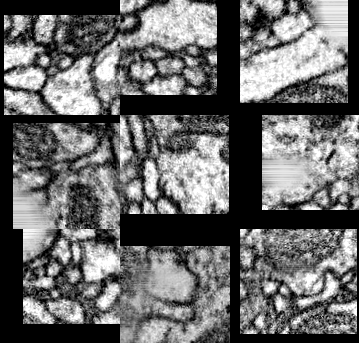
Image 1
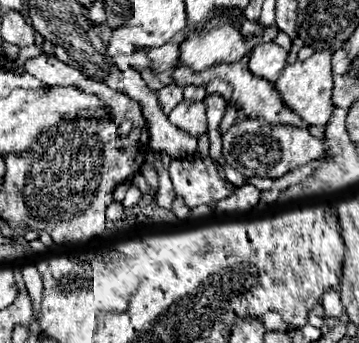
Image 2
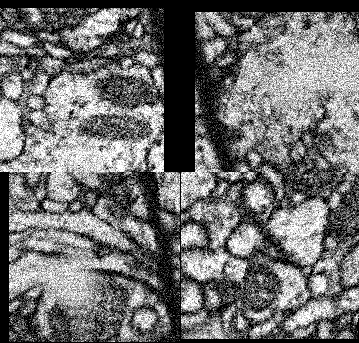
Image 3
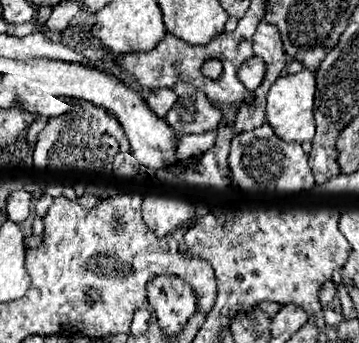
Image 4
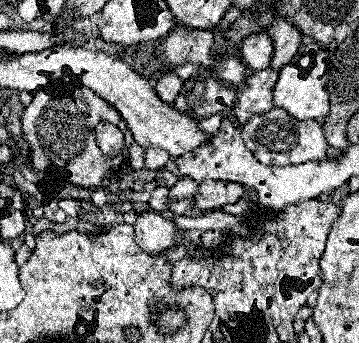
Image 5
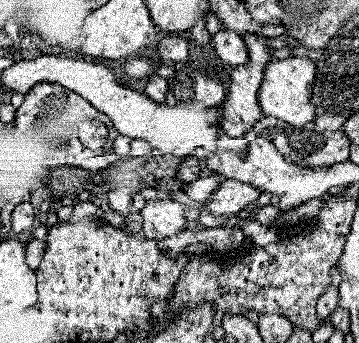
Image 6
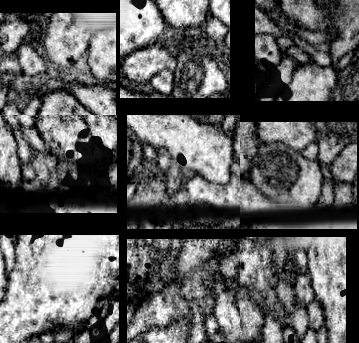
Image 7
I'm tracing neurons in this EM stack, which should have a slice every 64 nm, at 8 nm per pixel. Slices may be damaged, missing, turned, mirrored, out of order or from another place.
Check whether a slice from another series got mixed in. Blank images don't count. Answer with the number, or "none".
none

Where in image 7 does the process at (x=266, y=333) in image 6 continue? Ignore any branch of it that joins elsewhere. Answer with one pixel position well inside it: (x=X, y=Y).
(x=246, y=319)

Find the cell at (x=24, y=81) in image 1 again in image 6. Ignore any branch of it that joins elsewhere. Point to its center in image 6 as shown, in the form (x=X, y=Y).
(x=230, y=47)

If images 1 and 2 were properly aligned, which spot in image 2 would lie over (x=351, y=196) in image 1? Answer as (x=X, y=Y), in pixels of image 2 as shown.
(x=345, y=319)

